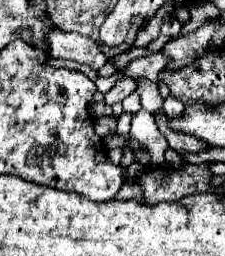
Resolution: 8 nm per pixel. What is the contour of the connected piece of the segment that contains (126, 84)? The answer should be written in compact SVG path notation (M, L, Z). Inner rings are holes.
M123 78L119 80L107 94L105 94L105 104L113 106L117 102L121 102L125 96L129 96L135 90L135 80L133 78Z

